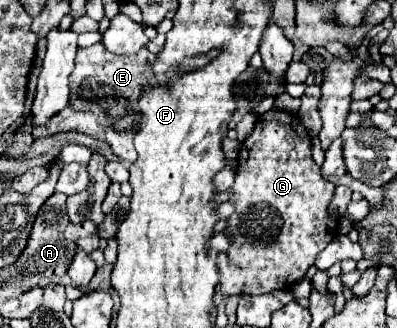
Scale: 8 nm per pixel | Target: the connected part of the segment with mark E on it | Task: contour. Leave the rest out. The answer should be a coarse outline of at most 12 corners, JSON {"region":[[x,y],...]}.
{"region":[[79,48],[71,102],[33,138],[79,130],[137,158],[155,54]]}

